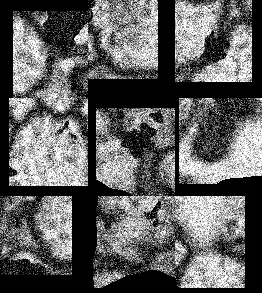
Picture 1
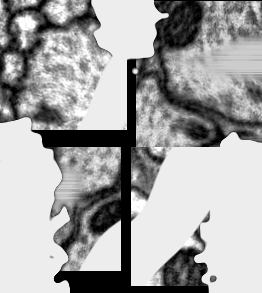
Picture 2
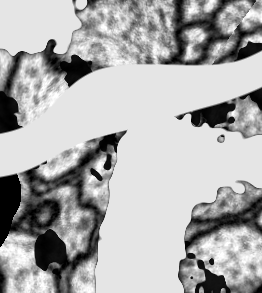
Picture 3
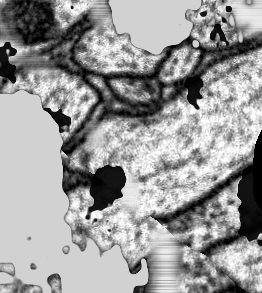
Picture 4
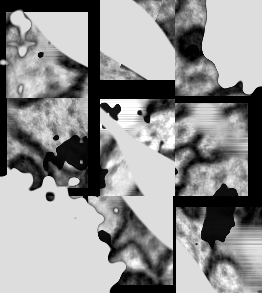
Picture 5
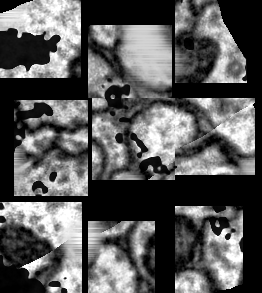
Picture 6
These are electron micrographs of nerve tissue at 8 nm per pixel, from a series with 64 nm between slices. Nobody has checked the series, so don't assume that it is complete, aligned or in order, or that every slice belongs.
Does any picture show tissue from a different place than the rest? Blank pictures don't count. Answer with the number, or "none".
4

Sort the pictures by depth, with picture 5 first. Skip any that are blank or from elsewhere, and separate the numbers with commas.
5, 6, 2, 1, 3

